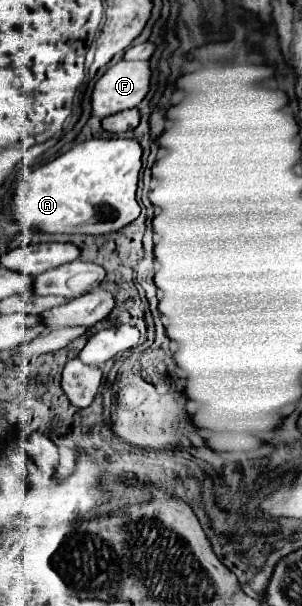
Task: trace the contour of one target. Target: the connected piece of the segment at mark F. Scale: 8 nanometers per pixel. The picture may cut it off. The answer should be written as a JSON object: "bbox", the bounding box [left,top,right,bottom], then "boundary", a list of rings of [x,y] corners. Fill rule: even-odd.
{"bbox":[92,61,150,117],"boundary":[[[120,61],[94,85],[92,113],[108,117],[136,107],[150,91],[150,61]]]}

